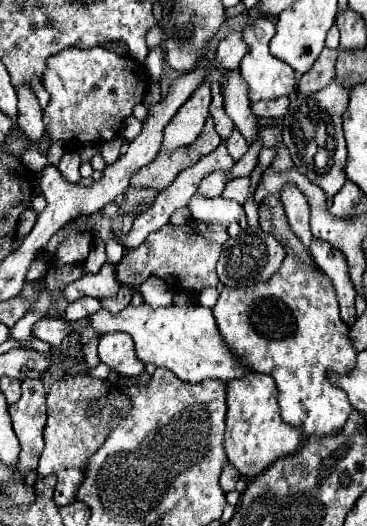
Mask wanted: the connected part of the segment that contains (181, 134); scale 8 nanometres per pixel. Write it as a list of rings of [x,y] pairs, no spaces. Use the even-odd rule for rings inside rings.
[[[205,81],[195,93],[185,101],[185,105],[173,115],[169,125],[163,131],[163,141],[161,141],[161,151],[175,151],[179,147],[191,145],[209,115],[209,101],[211,101],[211,89],[209,81]]]

